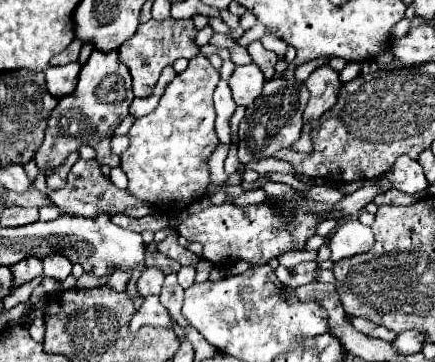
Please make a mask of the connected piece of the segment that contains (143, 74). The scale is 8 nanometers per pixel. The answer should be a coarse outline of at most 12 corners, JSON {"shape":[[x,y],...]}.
{"shape":[[193,20],[139,24],[119,60],[133,76],[133,94],[147,98],[161,70],[191,60]]}

